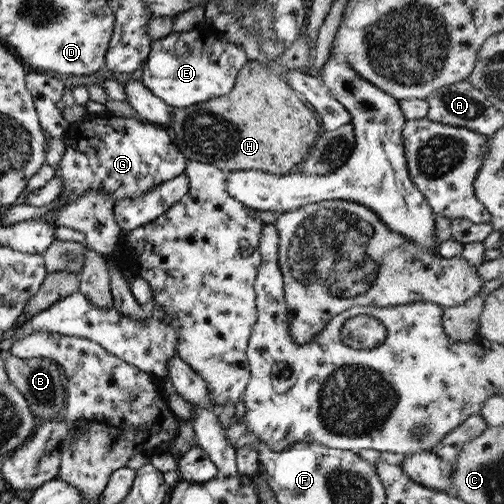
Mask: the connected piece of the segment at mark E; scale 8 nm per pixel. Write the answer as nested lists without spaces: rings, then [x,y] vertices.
[[[200,26],[189,31],[166,34],[150,45],[141,66],[141,82],[145,88],[161,98],[173,109],[187,108],[203,100],[223,96],[231,90],[235,74],[247,61],[243,48],[215,36],[209,27]]]

